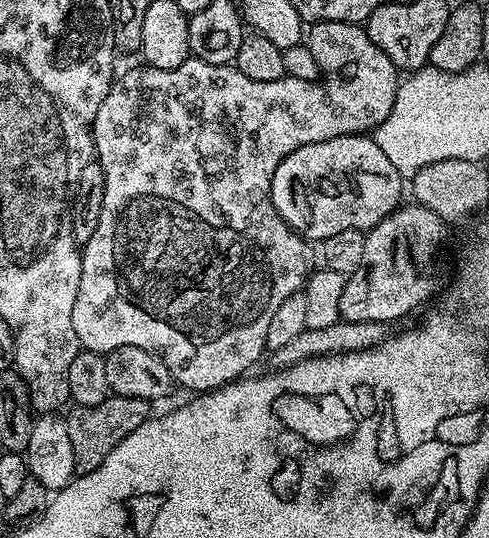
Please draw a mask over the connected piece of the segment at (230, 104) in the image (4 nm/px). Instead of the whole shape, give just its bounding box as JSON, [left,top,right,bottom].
[73,22,401,392]

